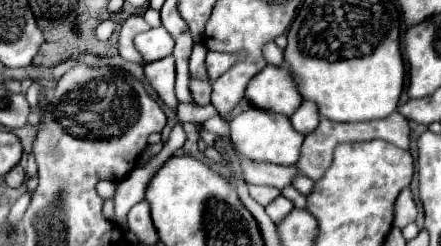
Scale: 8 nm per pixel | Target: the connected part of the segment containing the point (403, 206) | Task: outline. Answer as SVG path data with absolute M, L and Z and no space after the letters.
M406 187L406 189L398 195L398 199L396 199L396 217L394 217L394 225L398 225L400 229L404 229L408 223L416 221L416 215L418 215L418 209L416 209L412 191L410 191L410 187Z

